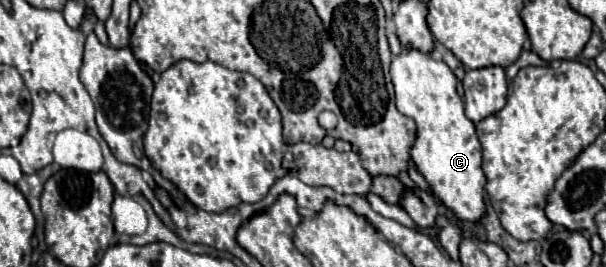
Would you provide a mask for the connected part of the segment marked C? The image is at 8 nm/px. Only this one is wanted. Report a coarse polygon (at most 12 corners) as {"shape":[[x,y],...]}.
{"shape":[[418,50],[392,60],[398,110],[434,196],[486,214],[482,154],[456,76]]}

